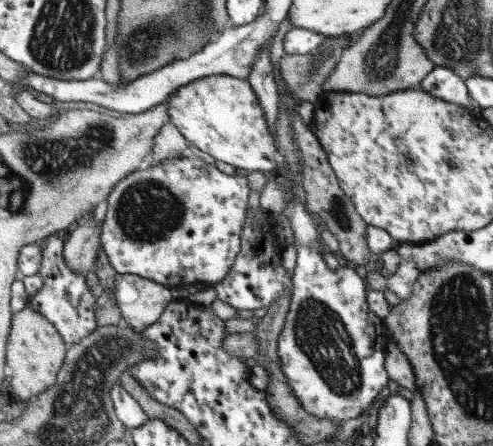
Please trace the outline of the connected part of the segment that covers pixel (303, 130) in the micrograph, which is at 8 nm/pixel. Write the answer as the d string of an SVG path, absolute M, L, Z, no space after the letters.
M296 110L294 118L294 131L297 136L297 141L301 151L303 152L303 187L305 188L304 201L308 207L312 219L319 219L338 242L337 257L349 265L366 265L368 261L368 249L364 241L364 231L366 223L355 210L354 204L348 196L344 194L342 188L335 178L335 173L332 171L330 164L327 162L326 152L319 143L318 137L311 131L309 126L304 123L303 115L300 110Z

